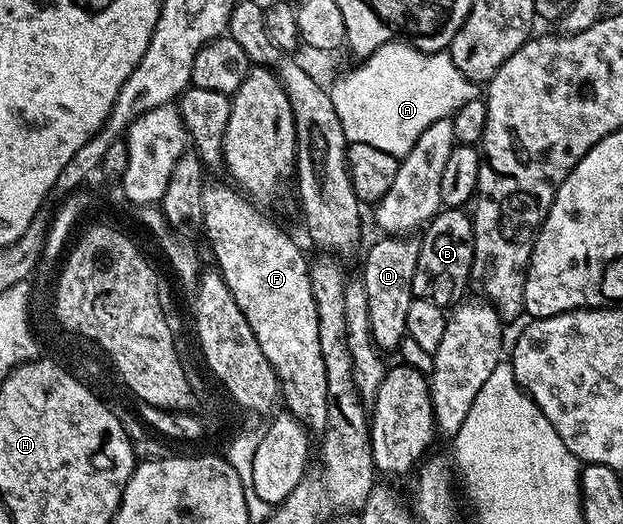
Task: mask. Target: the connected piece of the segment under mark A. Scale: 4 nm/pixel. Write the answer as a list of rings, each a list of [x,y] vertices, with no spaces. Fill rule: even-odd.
[[[394,39],[385,43],[358,65],[361,66],[343,74],[329,87],[342,130],[345,131],[349,143],[366,143],[397,159],[402,159],[412,150],[426,127],[431,126],[437,119],[450,117],[466,102],[476,101],[481,95],[480,86],[458,71],[450,52],[421,52],[414,44],[407,41]]]

